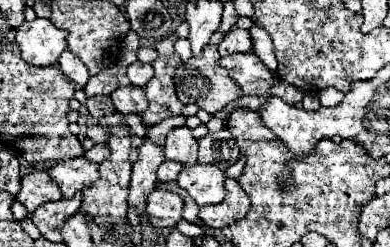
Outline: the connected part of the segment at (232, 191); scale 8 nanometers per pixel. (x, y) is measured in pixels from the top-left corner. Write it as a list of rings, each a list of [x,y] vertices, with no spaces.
[[[227,178],[227,196],[215,206],[203,206],[199,218],[211,228],[225,228],[235,220],[241,220],[249,212],[249,196],[241,190],[241,184],[235,178]]]

